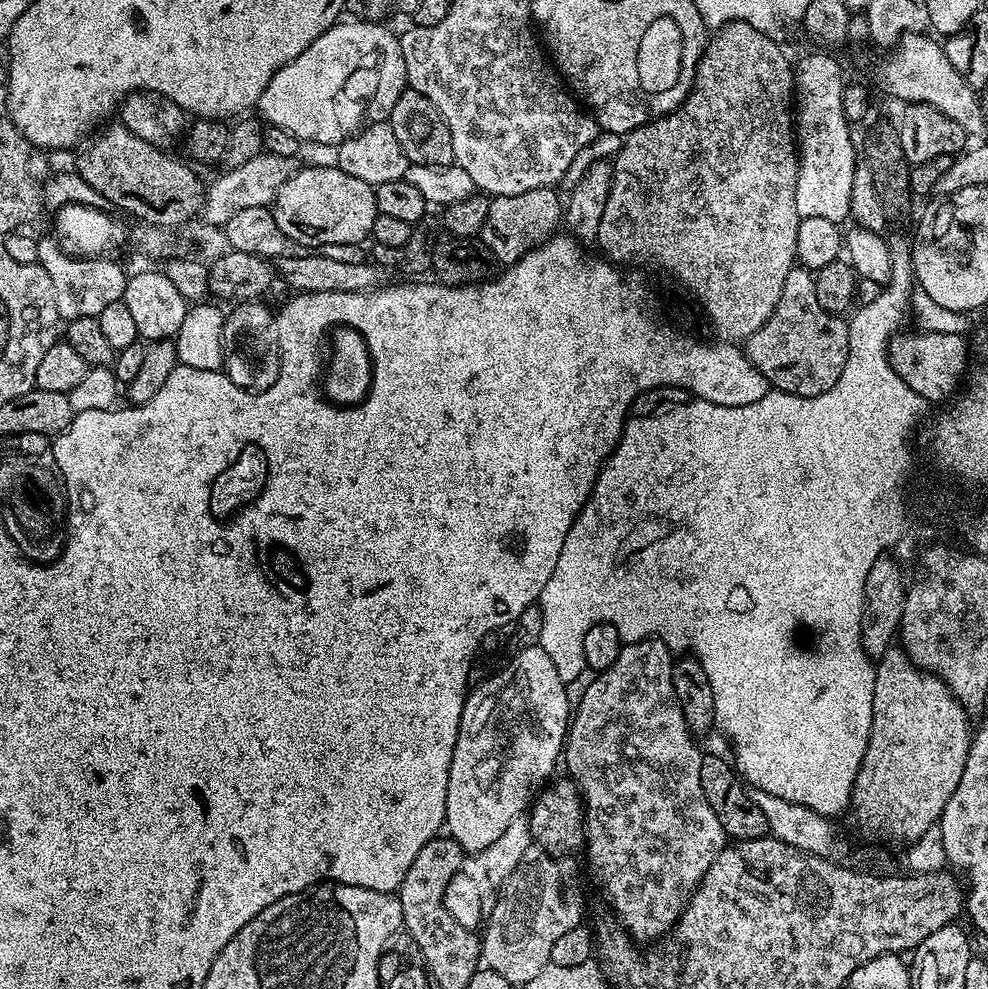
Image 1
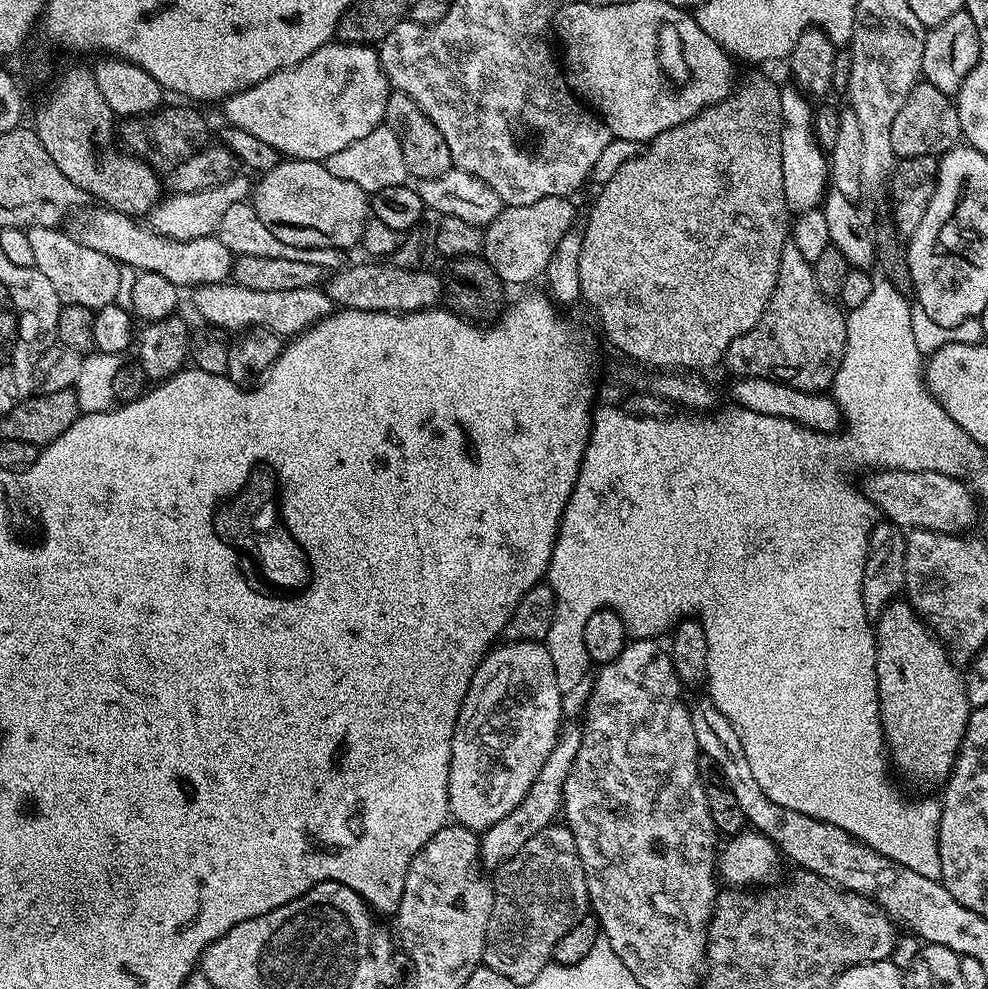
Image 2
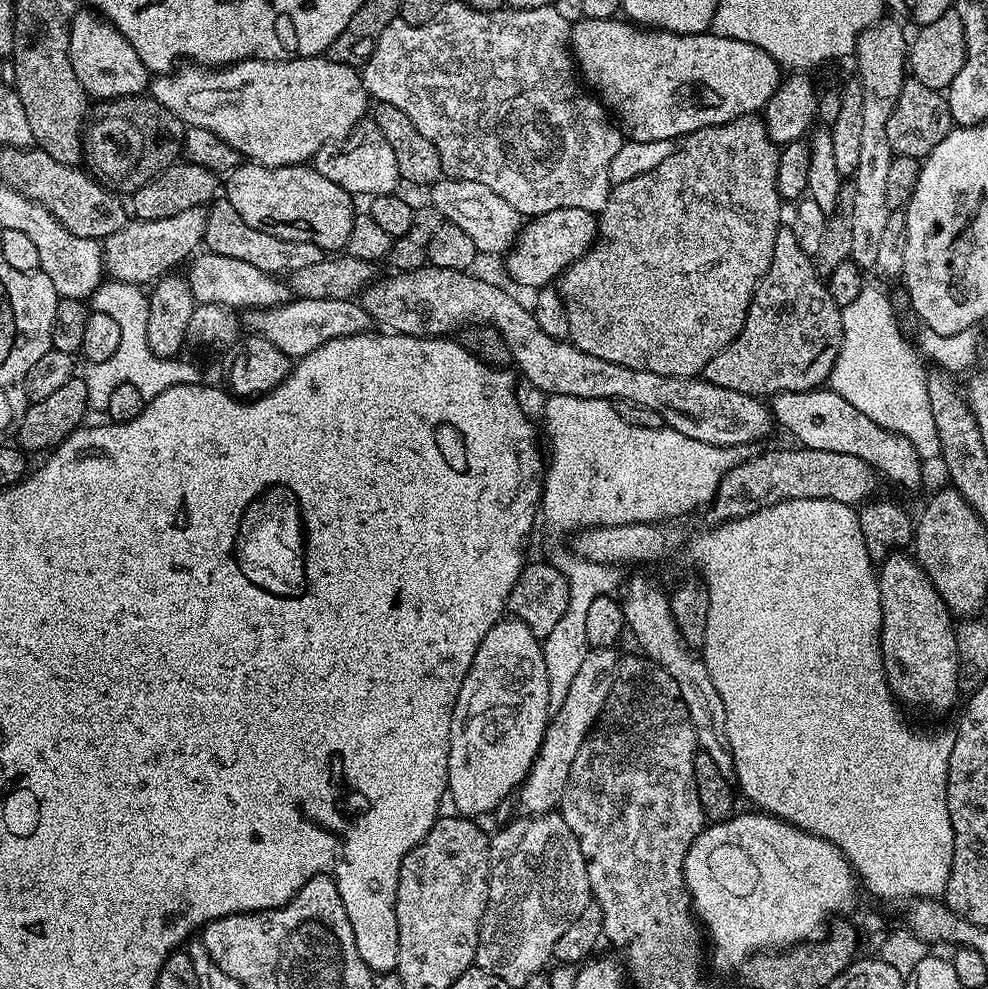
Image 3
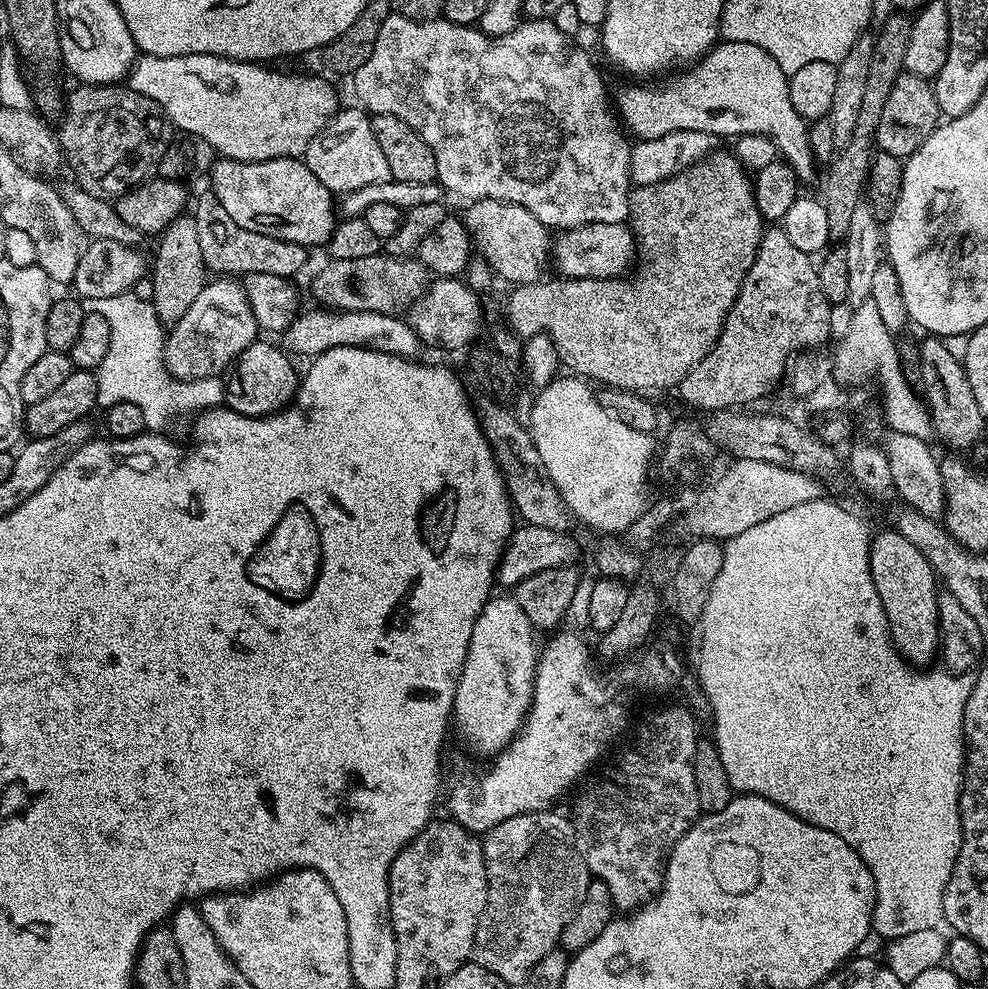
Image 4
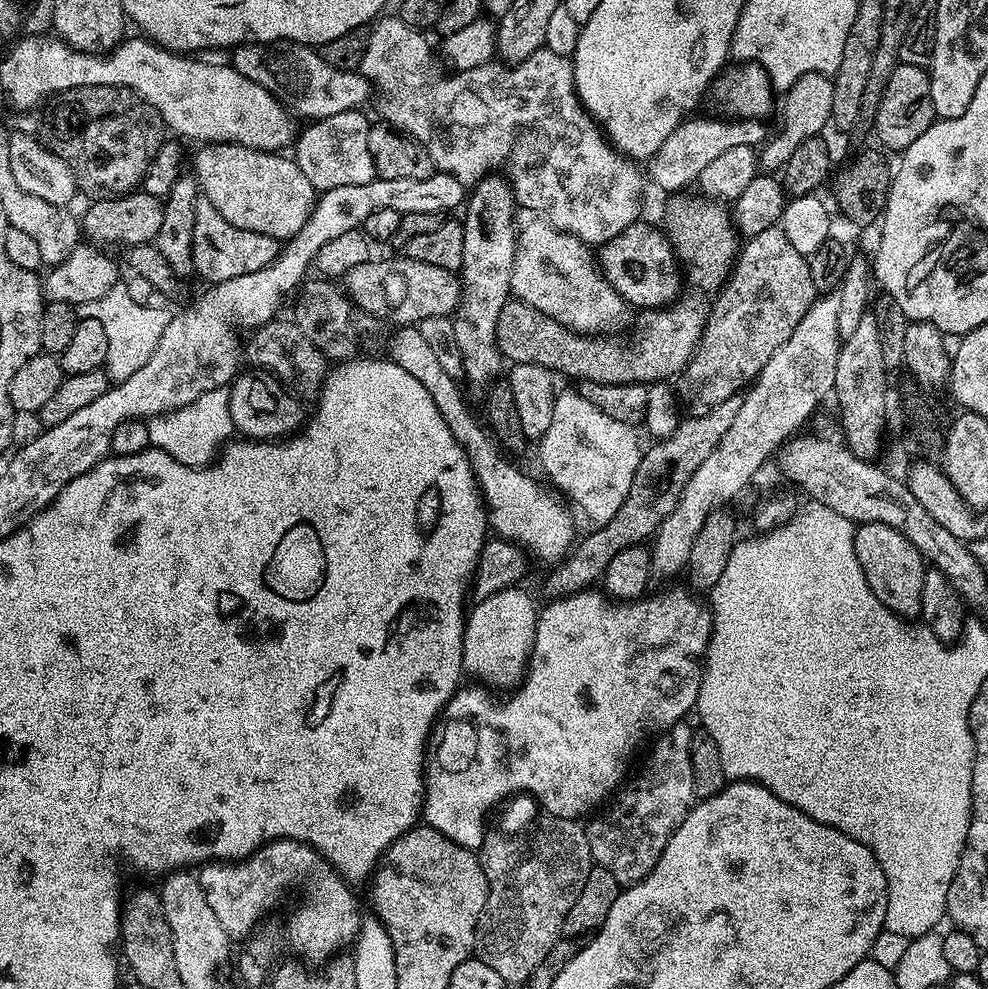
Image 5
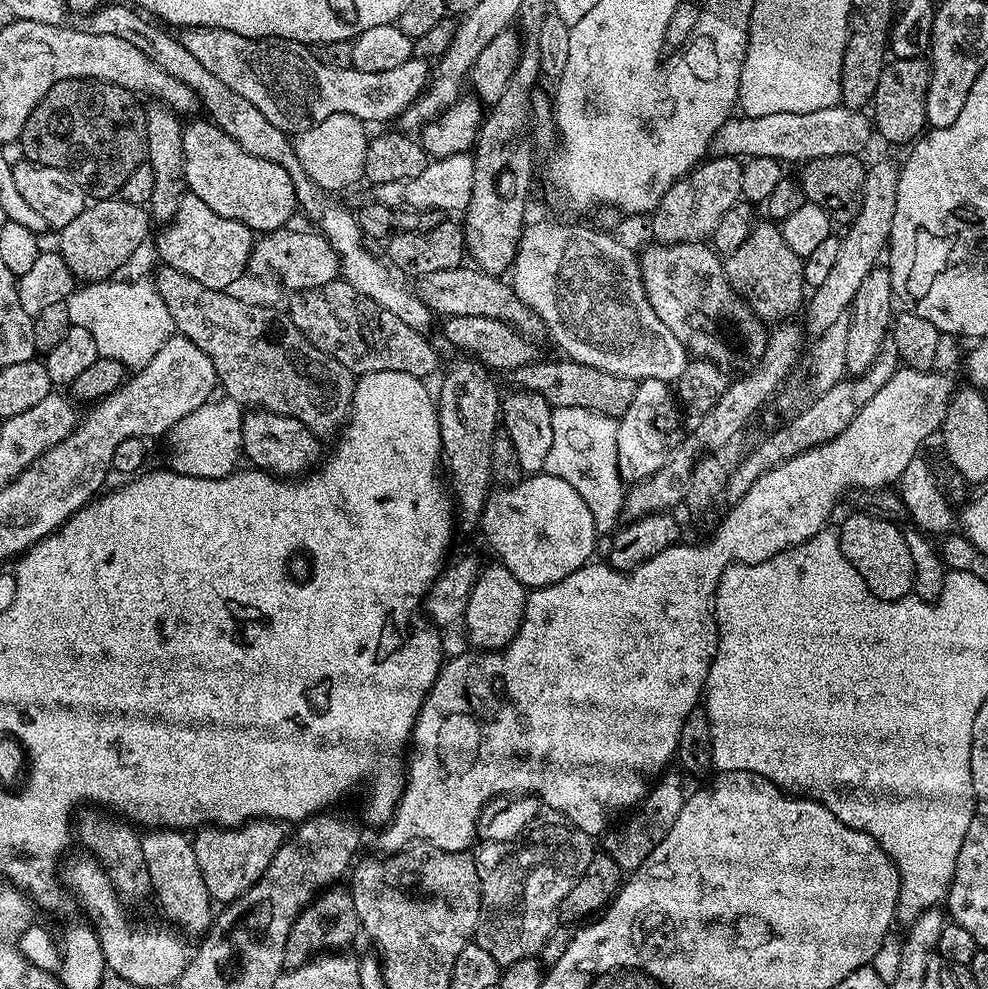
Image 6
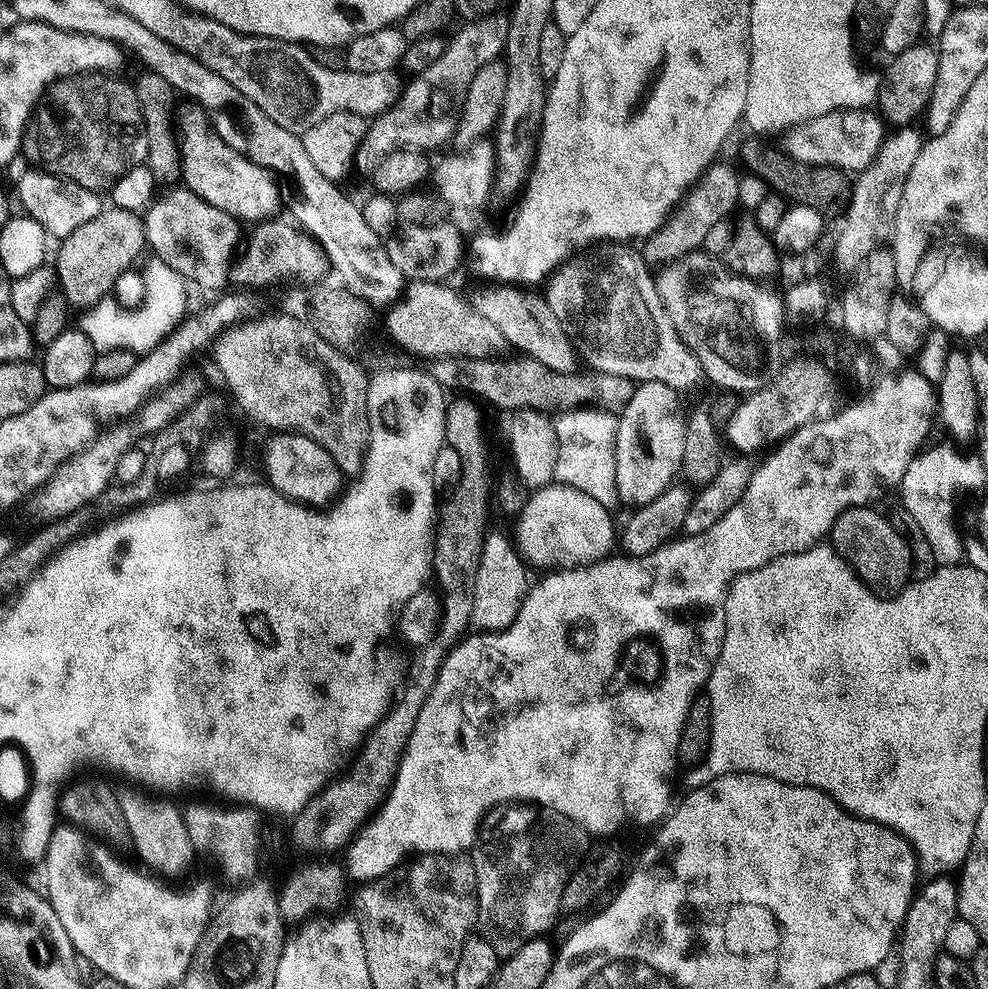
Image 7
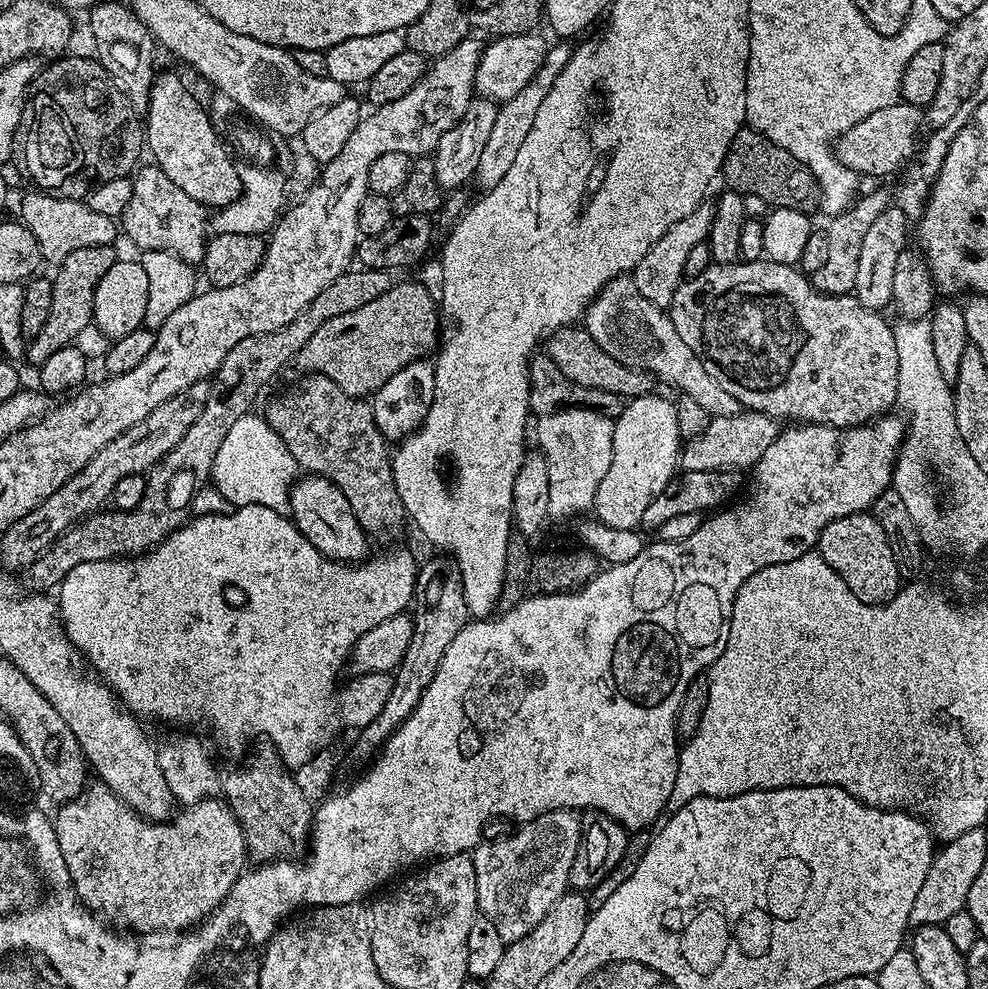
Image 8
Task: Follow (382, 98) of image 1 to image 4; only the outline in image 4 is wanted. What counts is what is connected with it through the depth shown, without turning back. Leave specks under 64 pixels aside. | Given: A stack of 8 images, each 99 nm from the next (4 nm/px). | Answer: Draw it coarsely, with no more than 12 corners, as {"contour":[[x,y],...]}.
{"contour":[[141,55],[127,87],[229,160],[303,157],[320,76]]}

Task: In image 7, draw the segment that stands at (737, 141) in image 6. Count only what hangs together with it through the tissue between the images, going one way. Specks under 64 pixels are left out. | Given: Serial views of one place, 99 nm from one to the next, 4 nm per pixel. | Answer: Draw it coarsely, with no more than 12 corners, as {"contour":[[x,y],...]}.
{"contour":[[844,108],[795,127],[801,164],[859,174],[886,137],[875,111]]}

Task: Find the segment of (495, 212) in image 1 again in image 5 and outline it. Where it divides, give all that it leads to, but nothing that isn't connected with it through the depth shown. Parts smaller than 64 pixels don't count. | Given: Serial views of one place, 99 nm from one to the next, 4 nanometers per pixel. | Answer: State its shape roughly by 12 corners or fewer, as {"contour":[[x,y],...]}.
{"contour":[[657,225],[602,245],[604,277],[633,309],[681,295],[682,268]]}

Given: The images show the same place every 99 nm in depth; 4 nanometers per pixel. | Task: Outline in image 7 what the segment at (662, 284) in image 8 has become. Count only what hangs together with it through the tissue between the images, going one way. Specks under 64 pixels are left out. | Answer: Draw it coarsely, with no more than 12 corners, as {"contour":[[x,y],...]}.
{"contour":[[717,162],[642,244],[649,266],[703,249],[739,205],[740,176]]}

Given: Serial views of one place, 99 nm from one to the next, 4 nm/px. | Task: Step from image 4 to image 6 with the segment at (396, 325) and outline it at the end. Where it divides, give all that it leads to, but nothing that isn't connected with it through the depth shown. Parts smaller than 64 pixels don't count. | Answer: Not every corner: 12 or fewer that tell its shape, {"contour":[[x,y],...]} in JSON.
{"contour":[[532,474],[489,491],[478,528],[528,590],[593,559],[570,482]]}

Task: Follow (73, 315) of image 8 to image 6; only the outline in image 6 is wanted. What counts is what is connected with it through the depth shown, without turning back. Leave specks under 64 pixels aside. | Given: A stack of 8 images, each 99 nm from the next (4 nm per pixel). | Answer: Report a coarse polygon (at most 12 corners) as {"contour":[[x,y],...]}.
{"contour":[[92,200],[59,229],[73,277],[116,272],[148,236],[150,212]]}

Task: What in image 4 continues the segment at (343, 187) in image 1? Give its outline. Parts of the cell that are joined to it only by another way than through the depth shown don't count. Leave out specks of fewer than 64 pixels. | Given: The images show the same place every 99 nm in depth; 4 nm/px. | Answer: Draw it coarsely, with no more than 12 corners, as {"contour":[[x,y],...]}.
{"contour":[[303,159],[212,165],[211,195],[254,234],[327,245],[334,193]]}

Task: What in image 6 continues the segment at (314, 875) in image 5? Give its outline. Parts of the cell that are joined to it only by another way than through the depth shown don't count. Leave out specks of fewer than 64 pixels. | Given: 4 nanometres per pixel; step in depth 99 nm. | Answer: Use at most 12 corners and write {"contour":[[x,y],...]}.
{"contour":[[283,823],[204,826],[192,849],[213,901],[227,906],[262,878]]}

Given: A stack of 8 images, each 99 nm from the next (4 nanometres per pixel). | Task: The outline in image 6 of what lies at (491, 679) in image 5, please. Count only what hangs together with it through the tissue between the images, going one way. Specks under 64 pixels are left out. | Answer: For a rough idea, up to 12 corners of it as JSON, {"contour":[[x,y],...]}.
{"contour":[[499,562],[483,569],[462,627],[476,650],[503,650],[526,589]]}

